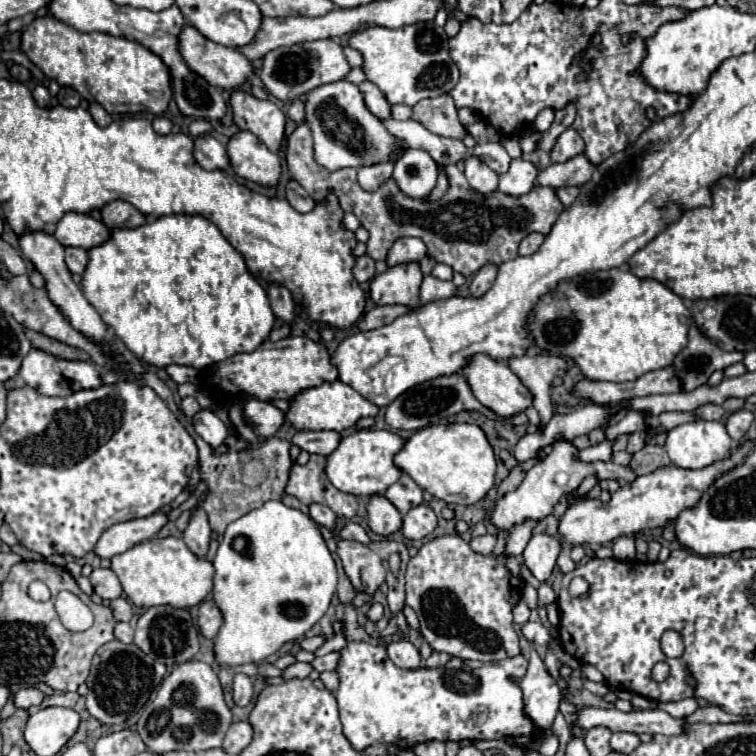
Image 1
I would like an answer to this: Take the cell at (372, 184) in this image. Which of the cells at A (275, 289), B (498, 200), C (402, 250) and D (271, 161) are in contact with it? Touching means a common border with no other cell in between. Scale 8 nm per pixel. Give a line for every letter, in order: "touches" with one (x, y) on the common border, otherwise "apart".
A: apart
B: touches (363, 188)
C: apart
D: apart

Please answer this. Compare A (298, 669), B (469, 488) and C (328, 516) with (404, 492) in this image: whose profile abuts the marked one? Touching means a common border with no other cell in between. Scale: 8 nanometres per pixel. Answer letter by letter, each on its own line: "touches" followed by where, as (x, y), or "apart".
A: apart
B: touches (413, 480)
C: apart

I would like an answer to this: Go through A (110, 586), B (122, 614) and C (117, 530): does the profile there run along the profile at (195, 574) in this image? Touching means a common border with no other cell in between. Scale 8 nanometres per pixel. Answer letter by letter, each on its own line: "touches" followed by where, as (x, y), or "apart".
A: touches (117, 577)
B: touches (129, 601)
C: touches (131, 547)

